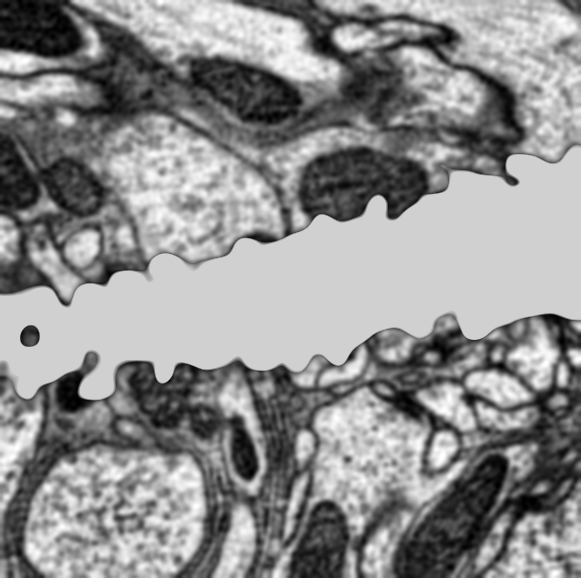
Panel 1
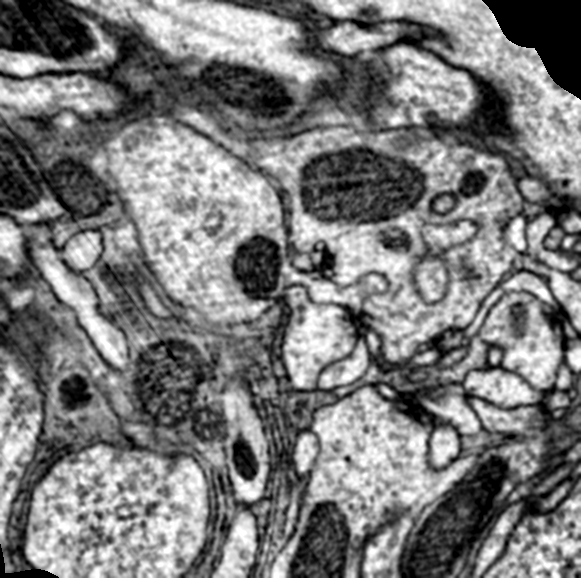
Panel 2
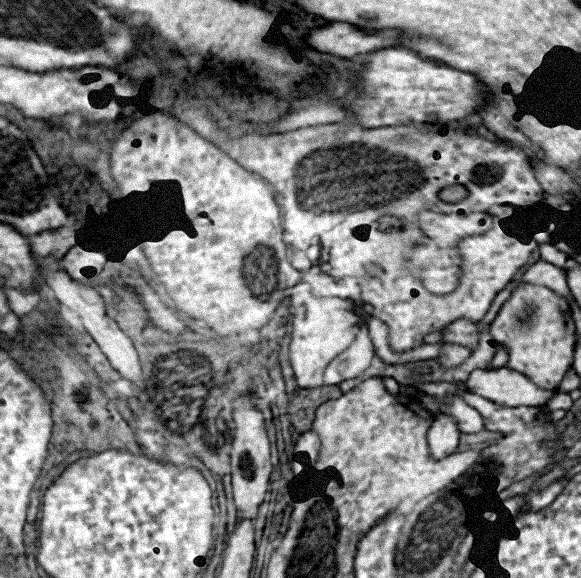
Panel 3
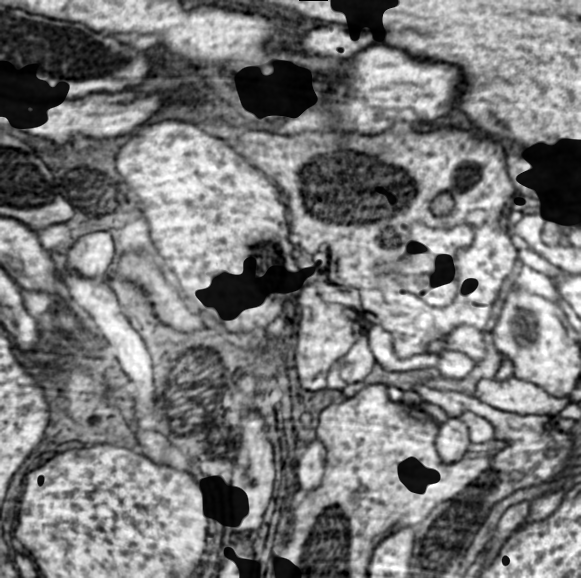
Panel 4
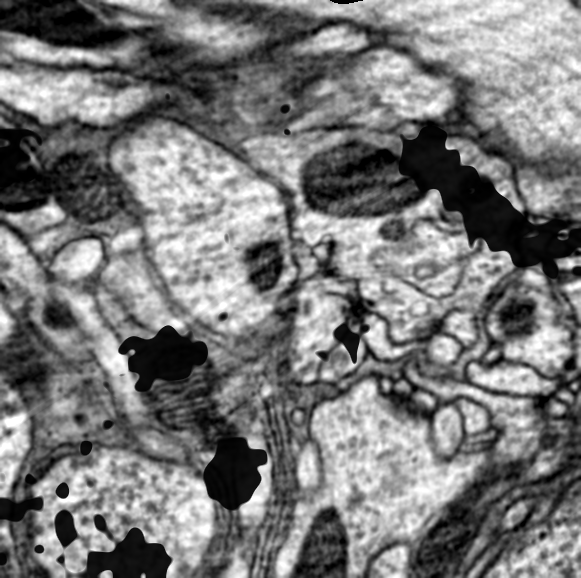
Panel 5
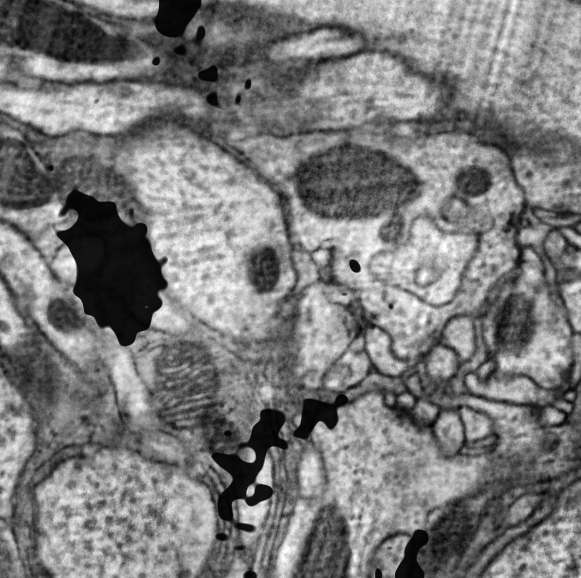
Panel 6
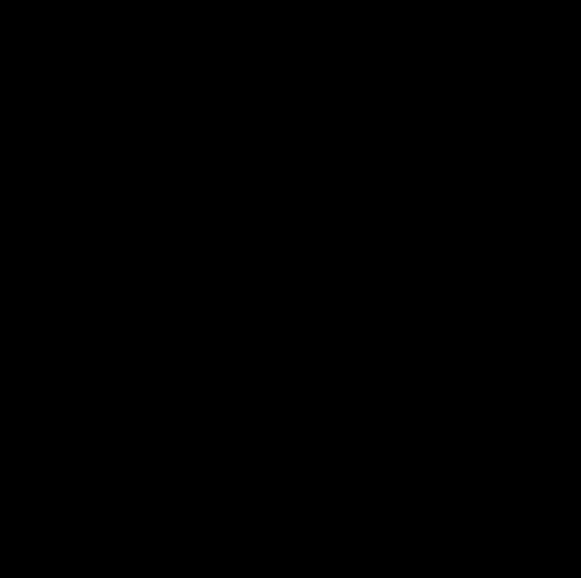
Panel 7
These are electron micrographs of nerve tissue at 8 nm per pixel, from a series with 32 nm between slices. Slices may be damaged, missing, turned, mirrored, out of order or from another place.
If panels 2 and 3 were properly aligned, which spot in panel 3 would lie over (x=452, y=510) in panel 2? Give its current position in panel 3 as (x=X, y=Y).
(x=444, y=504)

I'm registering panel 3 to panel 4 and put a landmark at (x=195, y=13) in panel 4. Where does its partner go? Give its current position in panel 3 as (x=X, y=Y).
(x=187, y=0)

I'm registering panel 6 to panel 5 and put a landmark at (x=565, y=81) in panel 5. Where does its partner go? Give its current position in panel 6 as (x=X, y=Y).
(x=559, y=75)

